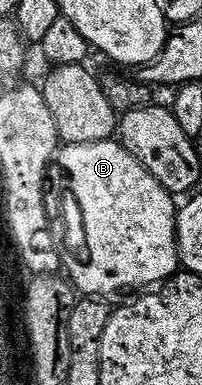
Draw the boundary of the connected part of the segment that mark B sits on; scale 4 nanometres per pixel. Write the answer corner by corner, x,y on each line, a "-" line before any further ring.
118,140
60,144
51,156
49,181
59,192
67,245
83,249
83,261
76,263
73,276
80,294
111,299
114,293
138,285
155,287
176,276
181,265
175,236
177,205

